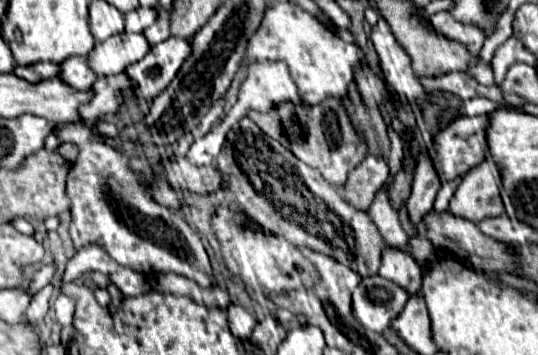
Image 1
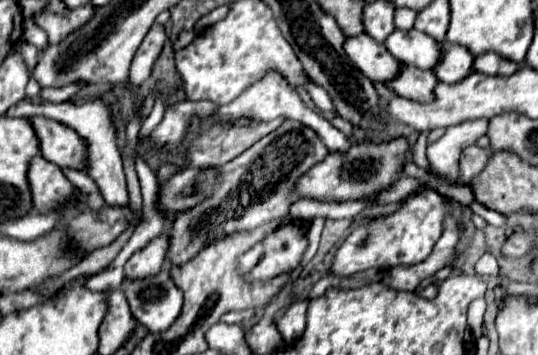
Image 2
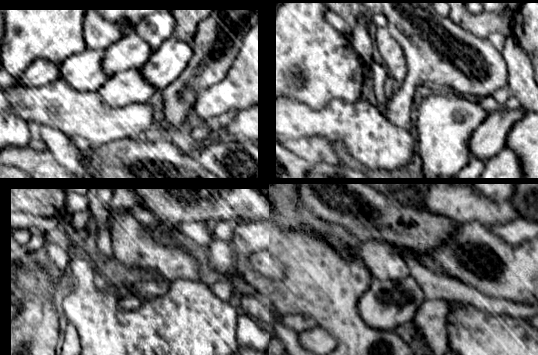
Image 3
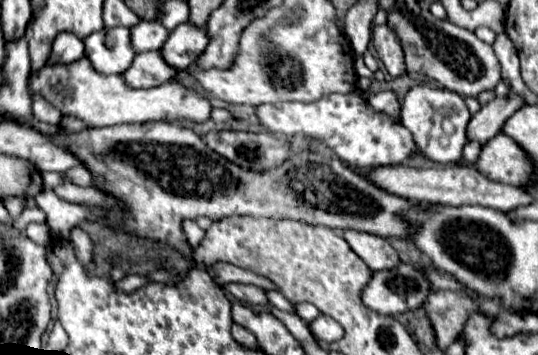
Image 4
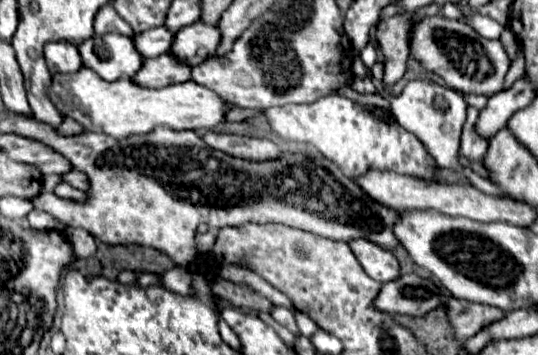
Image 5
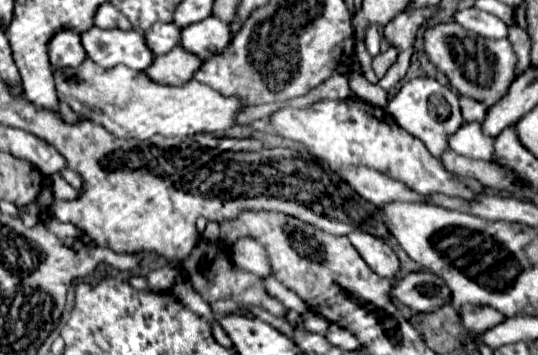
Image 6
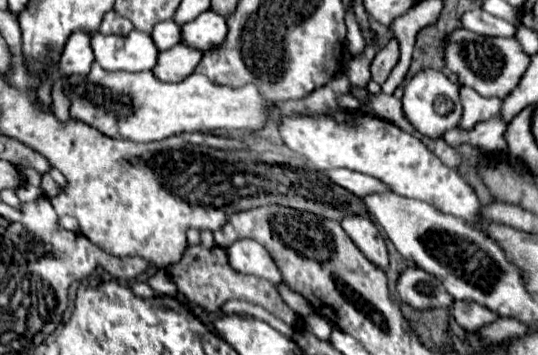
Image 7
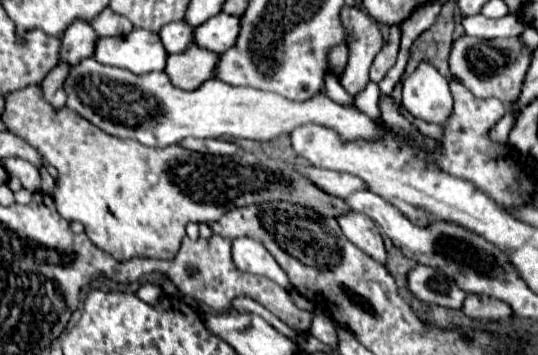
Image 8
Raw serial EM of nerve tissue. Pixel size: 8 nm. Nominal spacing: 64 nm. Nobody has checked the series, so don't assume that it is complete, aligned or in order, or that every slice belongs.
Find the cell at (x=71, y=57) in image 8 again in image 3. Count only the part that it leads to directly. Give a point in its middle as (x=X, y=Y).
(x=42, y=72)

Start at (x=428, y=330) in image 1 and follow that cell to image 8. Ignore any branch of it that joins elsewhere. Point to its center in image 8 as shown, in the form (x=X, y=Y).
(x=483, y=308)

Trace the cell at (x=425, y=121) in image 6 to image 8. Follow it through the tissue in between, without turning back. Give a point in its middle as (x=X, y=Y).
(x=426, y=94)

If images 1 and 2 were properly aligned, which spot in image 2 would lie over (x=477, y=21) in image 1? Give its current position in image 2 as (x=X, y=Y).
(x=53, y=18)

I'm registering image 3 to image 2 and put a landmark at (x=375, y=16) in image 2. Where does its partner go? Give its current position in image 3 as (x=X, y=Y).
(x=156, y=24)

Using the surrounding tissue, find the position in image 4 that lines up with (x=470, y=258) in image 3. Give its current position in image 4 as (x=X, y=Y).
(x=471, y=245)

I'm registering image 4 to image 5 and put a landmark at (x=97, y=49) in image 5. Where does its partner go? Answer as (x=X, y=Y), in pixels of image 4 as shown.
(x=104, y=40)

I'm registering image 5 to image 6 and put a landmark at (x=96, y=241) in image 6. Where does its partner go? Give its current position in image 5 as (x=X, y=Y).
(x=89, y=237)

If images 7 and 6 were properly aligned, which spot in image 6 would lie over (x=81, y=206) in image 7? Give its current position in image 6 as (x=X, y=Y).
(x=88, y=209)

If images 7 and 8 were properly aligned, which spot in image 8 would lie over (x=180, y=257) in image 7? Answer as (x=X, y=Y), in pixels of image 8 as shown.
(x=180, y=254)

